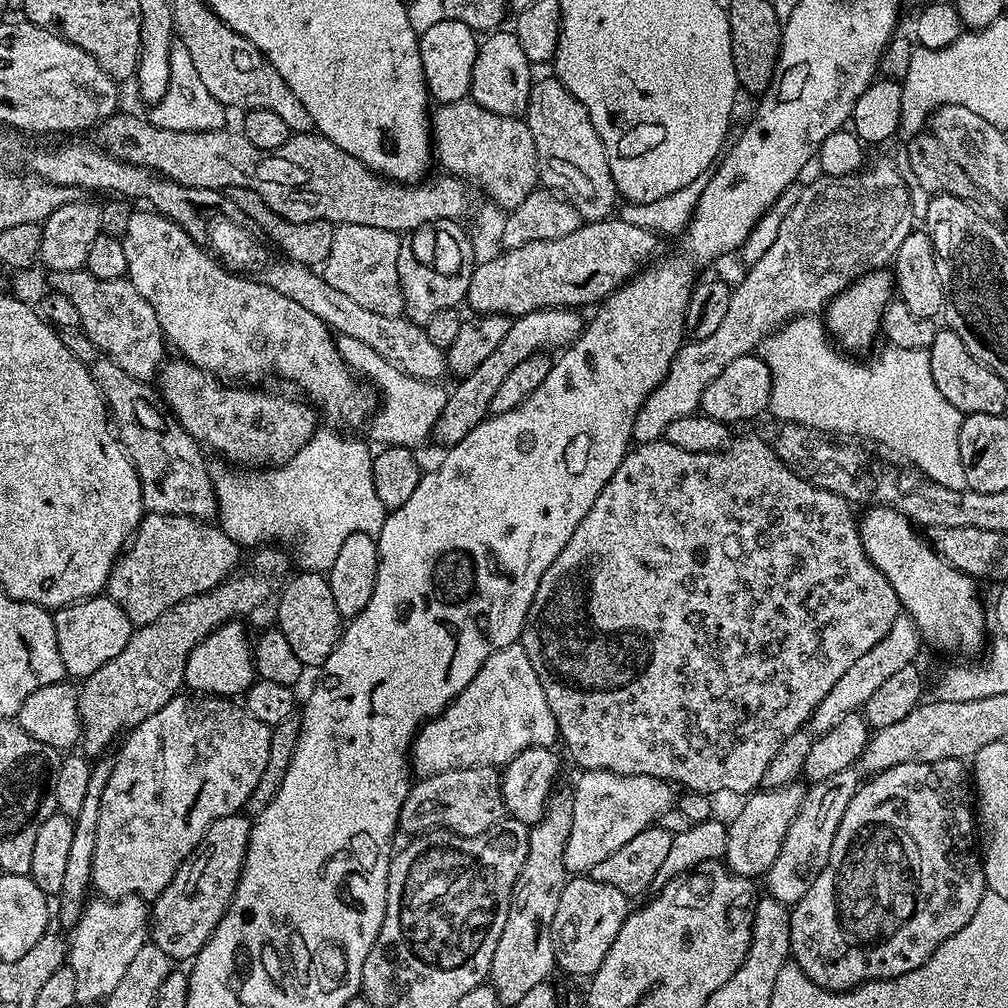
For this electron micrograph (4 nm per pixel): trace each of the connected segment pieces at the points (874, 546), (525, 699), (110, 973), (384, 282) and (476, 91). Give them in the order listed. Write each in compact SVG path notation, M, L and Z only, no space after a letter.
M896 506L870 508L858 520L862 546L870 562L874 562L874 566L886 574L890 586L894 586L901 609L916 623L921 637L936 648L950 650L956 647L964 652L976 652L980 647L983 649L984 608L976 593L977 581L944 561Z
M517 642L506 646L502 650L498 650L494 654L490 654L490 658L486 658L482 670L478 670L478 674L474 674L474 682L470 682L470 686L466 686L466 690L462 690L462 694L458 694L453 698L451 704L449 704L439 716L427 721L427 723L421 727L420 731L416 734L416 739L412 741L412 747L410 749L410 768L411 771L420 778L433 776L434 774L442 774L446 770L462 770L463 768L473 768L474 766L490 766L494 768L508 764L518 754L522 754L522 750L526 750L527 748L551 749L554 745L553 743L555 741L557 743L559 735L560 730L556 725L554 714L550 710L550 702L546 698L546 694L534 674L534 666L530 666L530 658L526 658L526 650Z
M124 896L120 900L103 898L89 899L84 905L84 913L80 916L75 928L70 932L70 947L66 957L67 967L74 970L74 978L78 978L78 1001L83 1004L96 1004L114 994L114 986L122 982L130 962L142 950L142 946L150 936L150 908L141 896Z
M337 224L334 228L334 242L330 242L330 254L324 260L322 265L322 275L326 282L330 286L334 286L340 293L345 293L347 297L359 305L366 307L368 310L372 310L377 314L392 315L392 316L404 316L404 299L402 298L402 286L398 282L398 254L400 253L400 241L401 237L395 232L390 230L382 230L378 226L354 226L353 224Z
M497 30L479 41L474 58L471 99L478 106L503 116L523 117L528 110L530 90L534 83L534 66L526 58L515 31Z

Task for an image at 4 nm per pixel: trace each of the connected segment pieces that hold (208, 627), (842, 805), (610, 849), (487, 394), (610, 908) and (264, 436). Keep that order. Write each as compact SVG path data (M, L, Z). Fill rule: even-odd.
M260 546L253 552L256 552L252 556L253 572L237 571L214 590L186 598L169 612L161 613L154 622L139 625L133 631L130 642L126 642L126 650L122 650L122 654L110 658L110 662L94 670L94 674L83 677L81 684L84 685L79 685L76 697L85 757L103 757L112 743L115 745L129 730L146 722L150 714L158 714L166 702L178 695L185 687L184 675L190 650L194 650L202 638L229 620L245 618L259 604L273 599L274 593L289 575L289 553L276 546Z
M855 767L842 770L842 774L833 774L826 778L826 782L811 785L804 793L804 801L794 818L790 822L790 830L786 830L786 842L782 842L782 850L778 850L778 858L774 858L774 866L766 874L768 880L767 895L774 897L779 904L795 906L802 898L806 898L806 890L814 886L814 878L822 874L826 862L830 858L830 846L834 846L834 834L838 834L838 826L842 822L842 814L846 814L846 806L850 806L850 798L854 798L856 789L860 787L861 777L856 777Z
M590 768L579 773L580 777L576 780L576 788L571 789L572 794L572 825L570 826L570 838L566 842L566 850L564 851L564 866L569 873L572 874L588 874L595 864L602 862L602 858L607 858L610 854L614 854L614 850L618 850L618 846L626 846L626 842L630 842L630 838L634 838L634 834L638 834L642 830L653 827L659 821L660 816L666 814L674 806L674 796L672 800L673 785L666 780L659 780L653 776L623 776L617 772L610 770L598 770Z
M543 308L515 317L506 338L502 338L502 343L478 365L478 370L463 377L457 383L460 385L448 392L446 406L442 406L442 414L438 414L438 422L432 427L431 439L444 444L443 446L462 442L462 438L466 438L466 434L470 434L470 430L474 430L474 426L481 424L489 415L490 398L498 394L498 386L502 386L502 382L509 376L510 370L518 366L518 362L526 362L544 349L563 350L579 338L586 323L585 317L580 315L579 311L571 308Z
M572 878L567 881L562 890L562 894L558 898L558 910L554 914L554 922L552 923L552 945L554 946L554 954L556 955L556 967L562 973L569 972L572 976L584 976L590 978L598 970L598 966L602 966L602 962L606 958L606 954L610 950L610 946L614 946L614 938L618 938L618 930L622 930L622 922L628 917L630 911L630 900L622 894L622 890L614 890L614 886L606 886L606 882L594 882L590 878Z
M169 359L158 373L159 395L176 421L205 449L221 452L227 463L233 466L285 464L318 431L318 412L311 403L280 392L263 392L260 386L225 382L188 360L175 359Z

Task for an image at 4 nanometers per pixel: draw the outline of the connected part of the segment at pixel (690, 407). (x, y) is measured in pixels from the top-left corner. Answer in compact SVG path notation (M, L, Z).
M880 160L877 164L871 164L869 163L851 176L817 175L818 178L813 184L808 184L804 189L802 187L799 189L794 206L790 206L790 214L786 214L786 218L782 218L782 227L778 230L778 238L774 238L774 246L770 246L770 250L766 250L766 254L762 254L762 258L758 258L758 262L754 262L747 269L748 273L745 274L744 281L740 285L737 283L733 287L732 297L730 298L730 310L726 310L726 318L722 318L718 330L714 330L714 334L710 334L710 338L693 340L681 346L674 358L674 362L670 366L670 370L666 374L666 378L662 378L662 382L649 394L646 402L638 410L638 418L634 422L634 430L632 431L633 441L645 444L651 440L661 439L666 426L670 422L674 422L674 418L693 415L699 409L700 399L706 390L706 386L710 386L710 382L714 382L714 378L718 378L718 374L722 374L722 370L726 370L726 366L730 366L730 362L734 362L734 358L753 355L759 349L760 341L769 332L775 332L780 325L787 324L795 316L807 316L827 309L828 301L834 299L842 290L850 287L858 277L865 276L867 272L883 269L885 266L893 263L898 246L902 246L902 242L906 239L906 234L914 231L914 224L912 224L912 220L914 221L914 196L913 193L908 193L909 181L906 179L905 173L903 171L900 173L890 161Z

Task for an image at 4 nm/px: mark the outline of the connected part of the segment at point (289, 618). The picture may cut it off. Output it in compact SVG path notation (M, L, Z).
M301 571L299 575L293 575L283 585L279 593L280 601L279 596L275 601L277 604L274 624L280 629L286 642L290 642L298 662L316 670L326 662L326 658L330 658L334 646L340 641L342 617L338 614L338 606L334 606L334 593L330 590L325 573Z

